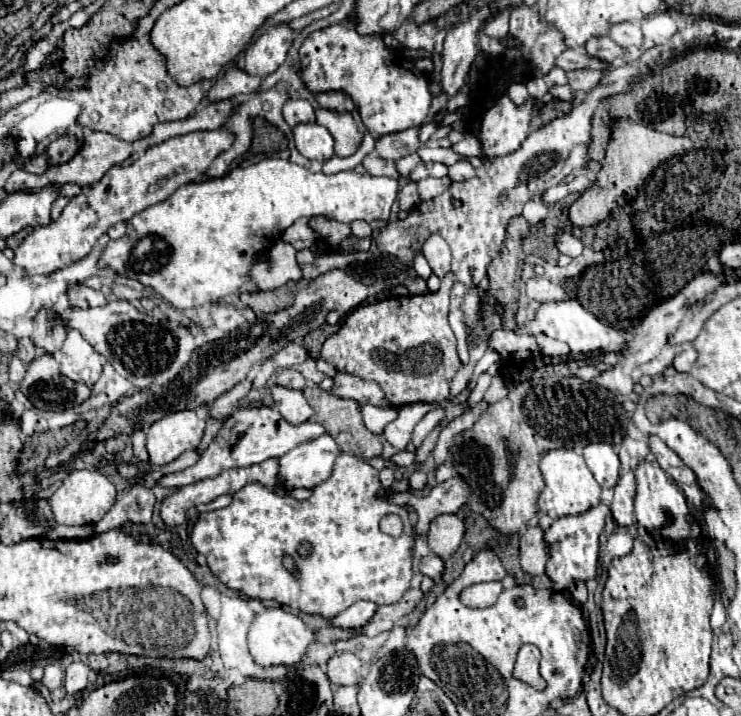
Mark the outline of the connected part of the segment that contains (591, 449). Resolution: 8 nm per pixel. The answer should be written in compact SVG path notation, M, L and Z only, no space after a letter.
M604 443L586 445L584 461L586 461L588 469L592 471L592 475L596 477L596 481L604 489L616 487L616 483L620 479L620 461L618 461L616 451L610 445L604 445Z

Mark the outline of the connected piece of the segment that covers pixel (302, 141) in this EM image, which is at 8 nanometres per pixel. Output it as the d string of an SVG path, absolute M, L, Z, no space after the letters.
M300 123L294 127L296 149L316 161L328 161L334 155L334 139L326 127L318 123Z

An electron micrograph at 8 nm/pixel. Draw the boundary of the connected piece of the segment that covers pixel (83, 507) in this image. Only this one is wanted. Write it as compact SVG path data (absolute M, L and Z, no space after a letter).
M96 469L70 471L68 477L52 493L52 497L48 501L52 505L52 513L54 513L56 523L60 523L60 525L98 523L112 509L112 505L116 501L116 487L110 483L110 479L106 475L102 475Z

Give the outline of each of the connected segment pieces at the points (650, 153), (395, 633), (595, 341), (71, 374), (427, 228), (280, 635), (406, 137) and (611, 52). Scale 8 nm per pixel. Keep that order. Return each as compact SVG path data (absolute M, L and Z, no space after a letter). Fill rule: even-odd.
M620 119L612 127L612 137L606 149L606 157L602 163L602 169L598 173L598 185L586 193L580 195L578 201L570 207L570 221L578 227L590 227L600 221L604 221L616 207L624 205L626 201L634 199L638 195L638 189L646 183L650 173L662 163L668 161L674 155L686 153L694 149L694 143L690 137L682 135L668 135L654 131L646 125L634 123L632 119Z
M396 625L390 631L390 637L386 641L386 645L390 645L390 651L402 651L404 649L404 639L406 639L406 627L404 625Z
M576 299L572 301L560 301L560 303L542 303L536 319L530 321L526 327L518 329L518 333L528 333L528 335L538 335L544 333L548 337L560 339L568 343L572 353L592 353L592 351L610 351L610 353L624 353L626 349L626 339L624 335L608 325L606 321L596 319L590 311L586 311Z
M70 329L66 343L60 349L60 365L68 379L92 387L102 373L104 359L76 329Z
M646 51L638 61L626 63L606 73L604 79L600 81L602 89L582 95L580 99L576 99L574 103L576 107L568 115L554 119L552 123L540 127L538 131L532 131L518 151L504 157L486 159L482 167L476 171L474 179L464 183L452 183L446 193L430 201L422 201L414 211L408 213L406 219L386 223L376 235L376 247L382 253L396 257L400 263L410 267L414 257L422 253L424 241L430 235L440 233L452 251L454 277L462 281L466 287L484 285L486 269L490 261L500 253L506 241L506 227L510 219L522 215L522 207L528 199L544 193L552 185L558 185L560 181L566 179L566 175L570 175L576 169L590 169L598 173L600 163L588 157L588 145L590 145L590 117L600 97L626 93L638 77L646 75L658 63L662 63L662 59L656 57L656 51ZM452 199L460 199L464 205L454 207Z
M266 609L256 615L250 633L248 645L256 665L272 667L272 665L286 665L292 667L306 657L306 649L316 641L316 631L310 629L298 615L288 613L284 609Z
M410 127L406 131L384 135L376 141L376 153L386 161L398 161L400 157L412 155L422 145L418 139L420 127Z
M592 37L586 43L586 53L590 57L598 57L602 61L614 61L618 57L624 57L624 47L620 47L618 43L614 43L610 37Z

